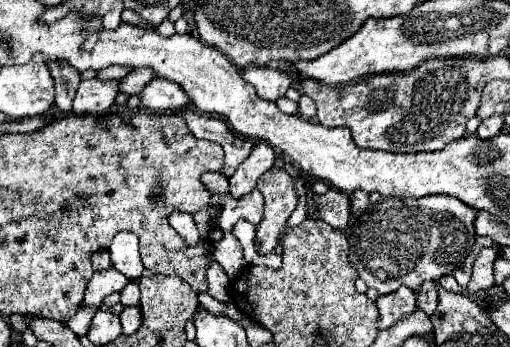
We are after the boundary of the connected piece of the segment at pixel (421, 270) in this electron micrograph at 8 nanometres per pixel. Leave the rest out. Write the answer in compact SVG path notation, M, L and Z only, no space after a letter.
M432 194L424 198L384 198L376 204L370 204L350 226L348 242L350 242L350 262L358 270L358 276L366 282L366 286L376 288L380 294L390 294L400 286L408 286L418 290L426 280L438 280L442 274L452 274L472 250L476 240L476 232L472 228L476 220L474 208L464 202L446 196Z

